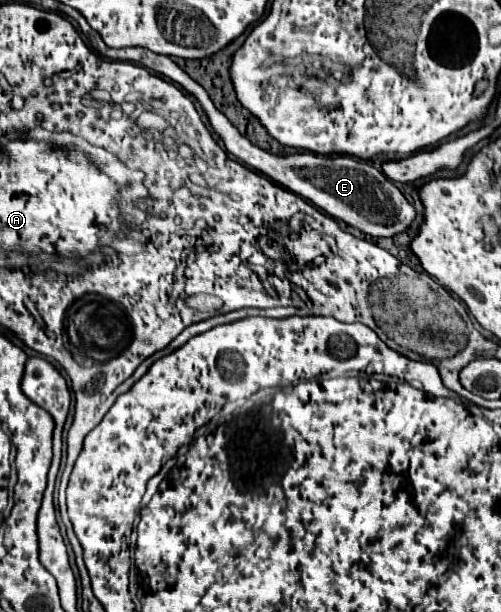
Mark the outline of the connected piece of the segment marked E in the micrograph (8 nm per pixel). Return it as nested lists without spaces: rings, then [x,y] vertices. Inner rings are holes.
[[[90,27],[90,31],[98,39],[98,53],[100,55],[104,55],[108,59],[116,59],[116,61],[140,63],[142,67],[146,67],[146,69],[150,69],[158,75],[170,77],[174,83],[184,87],[190,95],[196,97],[198,103],[202,103],[200,107],[204,109],[212,129],[216,131],[216,135],[224,141],[224,147],[228,149],[228,153],[232,153],[244,165],[264,173],[268,179],[272,179],[276,183],[284,183],[284,187],[288,187],[296,195],[304,197],[306,201],[310,201],[318,209],[326,211],[330,217],[340,219],[346,225],[350,225],[350,227],[354,227],[354,229],[358,229],[366,235],[372,235],[372,237],[394,237],[394,235],[406,233],[410,229],[410,225],[414,223],[416,209],[406,201],[402,191],[382,171],[378,171],[374,165],[370,165],[366,161],[358,161],[354,157],[318,157],[314,153],[298,153],[298,155],[278,157],[278,155],[266,153],[260,147],[252,145],[244,135],[240,135],[238,129],[226,119],[226,115],[220,113],[214,107],[212,99],[202,89],[202,85],[198,85],[188,73],[184,73],[170,57],[152,53],[150,49],[144,49],[144,47],[112,49],[104,43],[104,39],[98,35],[98,31],[94,31],[92,27]]]

